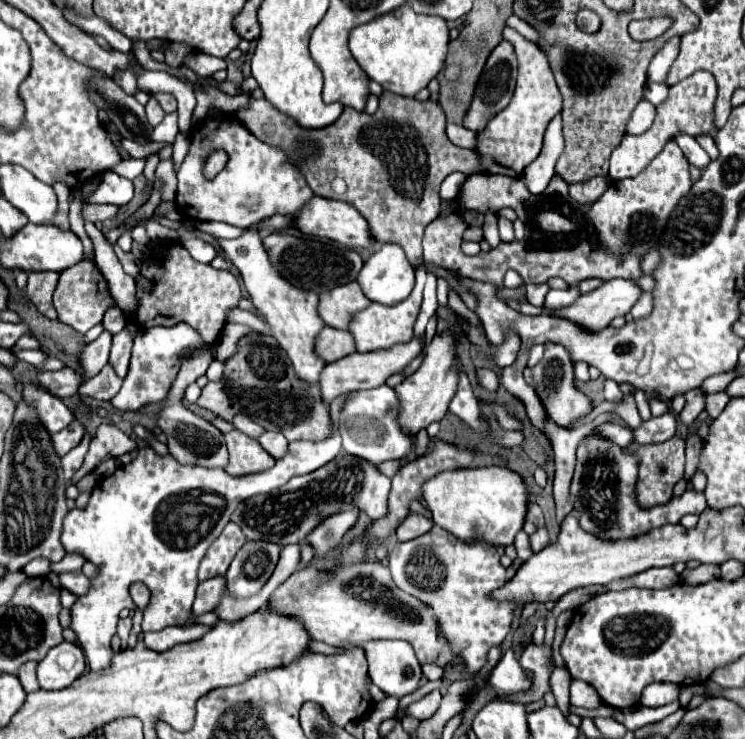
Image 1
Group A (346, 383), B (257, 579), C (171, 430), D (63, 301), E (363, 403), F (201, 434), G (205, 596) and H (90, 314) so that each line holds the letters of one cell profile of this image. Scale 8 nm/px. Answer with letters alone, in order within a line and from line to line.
A
B
C F
D H
E
G

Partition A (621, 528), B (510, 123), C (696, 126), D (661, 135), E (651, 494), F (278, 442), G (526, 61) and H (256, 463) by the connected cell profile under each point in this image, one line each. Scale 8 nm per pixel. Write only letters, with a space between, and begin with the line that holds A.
A
B G
C D
E
F
H

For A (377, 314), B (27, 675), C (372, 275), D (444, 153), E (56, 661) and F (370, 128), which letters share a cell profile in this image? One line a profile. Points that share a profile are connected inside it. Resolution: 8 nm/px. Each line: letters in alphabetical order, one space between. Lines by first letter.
A
B
C
D F
E

